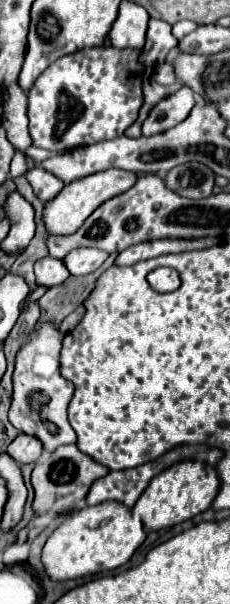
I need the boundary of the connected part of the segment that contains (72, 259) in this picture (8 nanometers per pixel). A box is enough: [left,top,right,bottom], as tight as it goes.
[65,248,109,276]

